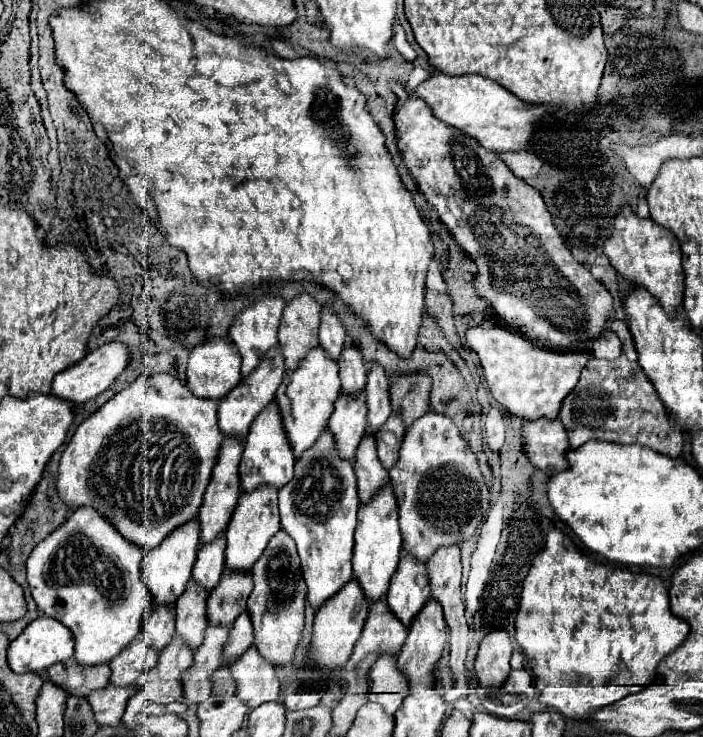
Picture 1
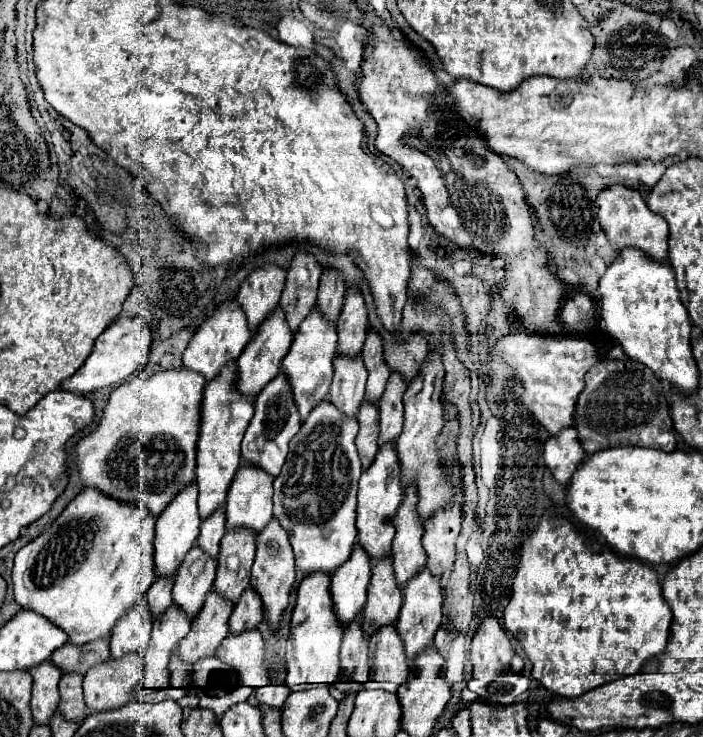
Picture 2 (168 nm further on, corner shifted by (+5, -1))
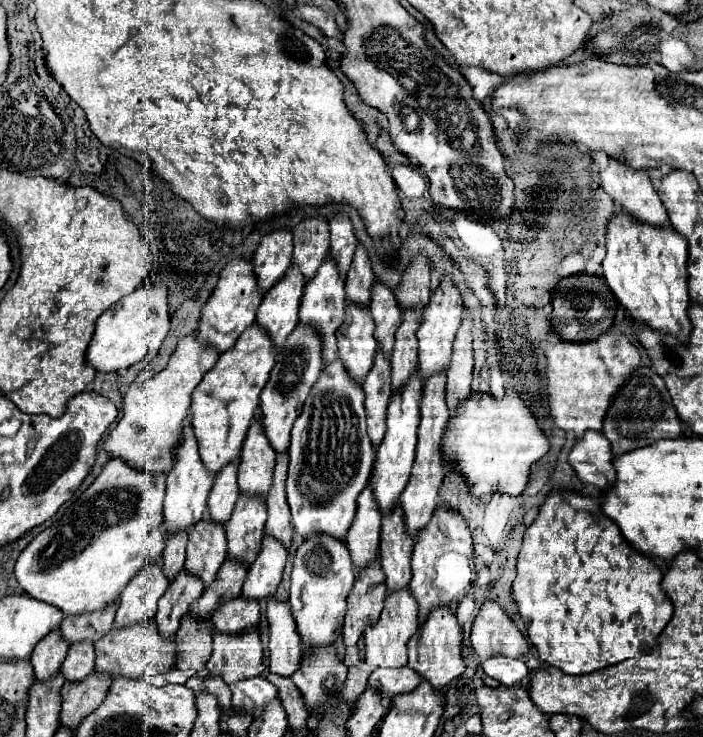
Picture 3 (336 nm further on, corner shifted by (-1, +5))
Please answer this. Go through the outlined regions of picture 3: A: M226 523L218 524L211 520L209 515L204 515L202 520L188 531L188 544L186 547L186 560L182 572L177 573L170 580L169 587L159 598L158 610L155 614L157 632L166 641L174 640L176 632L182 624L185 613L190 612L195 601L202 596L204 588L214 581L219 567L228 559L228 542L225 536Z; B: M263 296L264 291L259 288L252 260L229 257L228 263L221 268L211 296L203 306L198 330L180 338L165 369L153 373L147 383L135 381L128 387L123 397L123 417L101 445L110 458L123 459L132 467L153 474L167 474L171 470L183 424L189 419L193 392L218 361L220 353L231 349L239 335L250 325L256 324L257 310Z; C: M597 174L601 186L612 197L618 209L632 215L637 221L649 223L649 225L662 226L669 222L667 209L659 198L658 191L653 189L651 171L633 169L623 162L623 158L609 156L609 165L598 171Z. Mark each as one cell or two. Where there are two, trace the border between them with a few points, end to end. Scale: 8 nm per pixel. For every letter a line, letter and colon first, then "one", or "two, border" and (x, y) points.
A: two, border (184, 568), (195, 575), (205, 586)
B: two, border (198, 330), (195, 337), (201, 343), (213, 346), (220, 352)
C: one

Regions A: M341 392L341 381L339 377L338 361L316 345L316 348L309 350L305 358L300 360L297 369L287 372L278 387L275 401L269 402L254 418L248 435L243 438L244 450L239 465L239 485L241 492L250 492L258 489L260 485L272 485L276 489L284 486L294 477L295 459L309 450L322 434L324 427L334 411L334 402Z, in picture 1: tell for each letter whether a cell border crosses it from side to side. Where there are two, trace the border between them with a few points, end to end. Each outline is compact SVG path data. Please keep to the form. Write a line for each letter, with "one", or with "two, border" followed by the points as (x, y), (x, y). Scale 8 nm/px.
A: two, border (275, 400), (275, 404), (281, 413), (287, 440), (295, 458)

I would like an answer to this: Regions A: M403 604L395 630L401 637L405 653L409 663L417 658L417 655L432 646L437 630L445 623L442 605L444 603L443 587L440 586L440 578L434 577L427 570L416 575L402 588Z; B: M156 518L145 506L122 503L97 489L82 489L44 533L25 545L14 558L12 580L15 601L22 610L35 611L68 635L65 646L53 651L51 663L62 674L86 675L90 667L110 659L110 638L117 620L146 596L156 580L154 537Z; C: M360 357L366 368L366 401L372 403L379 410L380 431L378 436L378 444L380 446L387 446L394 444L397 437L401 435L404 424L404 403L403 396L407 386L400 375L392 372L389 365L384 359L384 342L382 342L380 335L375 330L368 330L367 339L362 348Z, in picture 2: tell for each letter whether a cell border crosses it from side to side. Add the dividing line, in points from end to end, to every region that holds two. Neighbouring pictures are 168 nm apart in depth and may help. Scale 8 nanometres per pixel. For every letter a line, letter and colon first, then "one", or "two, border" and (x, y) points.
A: one
B: two, border (109, 638), (98, 638), (87, 642), (83, 646), (67, 642)
C: two, border (392, 372), (387, 379), (378, 406)

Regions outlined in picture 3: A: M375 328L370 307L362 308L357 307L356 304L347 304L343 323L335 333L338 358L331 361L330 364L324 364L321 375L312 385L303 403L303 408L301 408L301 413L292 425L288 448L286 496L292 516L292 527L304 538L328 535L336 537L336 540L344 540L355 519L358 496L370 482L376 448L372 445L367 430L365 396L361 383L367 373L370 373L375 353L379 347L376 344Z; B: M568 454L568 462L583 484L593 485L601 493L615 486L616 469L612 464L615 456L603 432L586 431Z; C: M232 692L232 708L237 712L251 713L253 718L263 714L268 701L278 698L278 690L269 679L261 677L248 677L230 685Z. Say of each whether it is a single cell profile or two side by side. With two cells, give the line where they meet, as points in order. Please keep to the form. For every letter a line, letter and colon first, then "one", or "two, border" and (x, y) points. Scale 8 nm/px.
A: two, border (339, 357), (347, 373), (360, 383)
B: one
C: one

